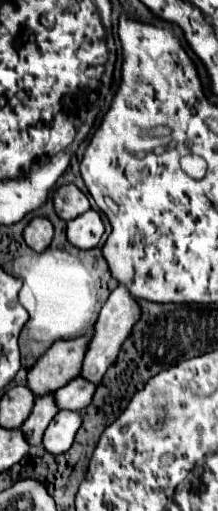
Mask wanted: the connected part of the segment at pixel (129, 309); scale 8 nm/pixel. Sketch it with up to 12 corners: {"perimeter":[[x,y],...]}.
{"perimeter":[[118,285],[94,325],[82,377],[100,383],[142,307]]}

